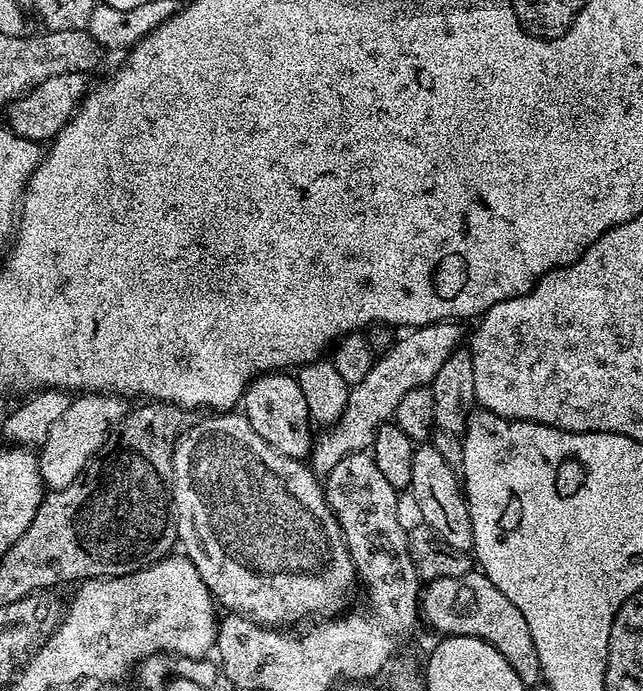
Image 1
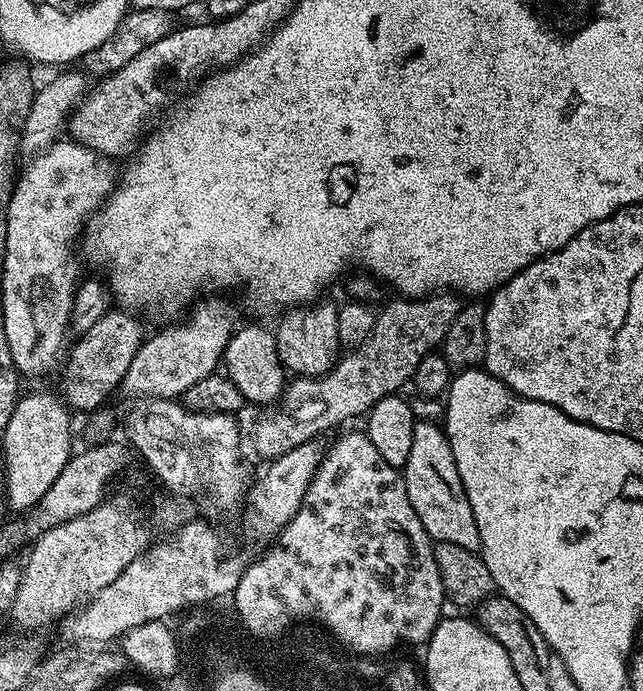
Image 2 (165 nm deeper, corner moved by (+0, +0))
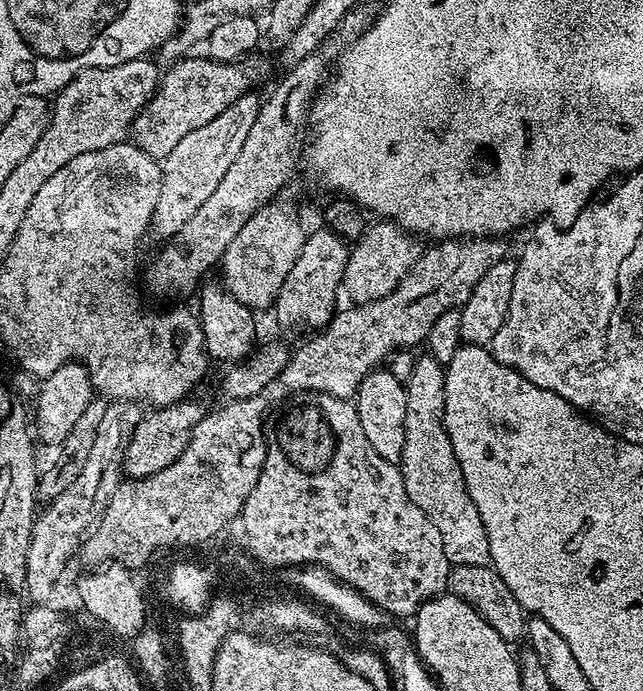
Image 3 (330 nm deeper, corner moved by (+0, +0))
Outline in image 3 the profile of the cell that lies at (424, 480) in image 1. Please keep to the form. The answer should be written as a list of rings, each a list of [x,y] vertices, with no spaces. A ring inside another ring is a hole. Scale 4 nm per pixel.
[[[425,354],[417,358],[412,373],[406,376],[406,446],[398,467],[410,502],[438,526],[449,565],[486,564],[490,561],[490,538],[486,538],[482,514],[478,514],[478,506],[470,498],[466,478],[462,478],[460,463],[454,458],[454,446],[450,446],[444,429],[444,370],[441,361]]]

